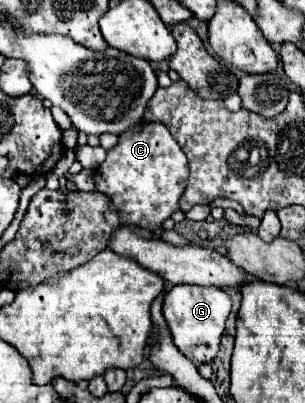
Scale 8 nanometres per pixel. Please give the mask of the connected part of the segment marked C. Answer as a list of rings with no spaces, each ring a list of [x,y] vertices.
[[[142,120],[140,124],[136,124],[136,128],[126,130],[118,136],[118,144],[106,152],[106,160],[102,162],[102,166],[94,170],[94,184],[98,192],[110,198],[110,202],[120,214],[122,224],[156,230],[162,226],[166,218],[170,218],[178,210],[178,200],[186,188],[186,176],[188,176],[188,160],[178,142],[168,132],[168,128],[158,122]]]

